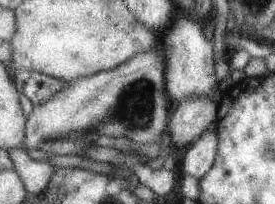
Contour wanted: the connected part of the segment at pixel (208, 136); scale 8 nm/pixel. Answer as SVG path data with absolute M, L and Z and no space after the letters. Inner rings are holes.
M215 121L208 125L202 135L191 144L183 159L181 159L182 173L191 175L197 181L211 169L217 150L217 129Z

